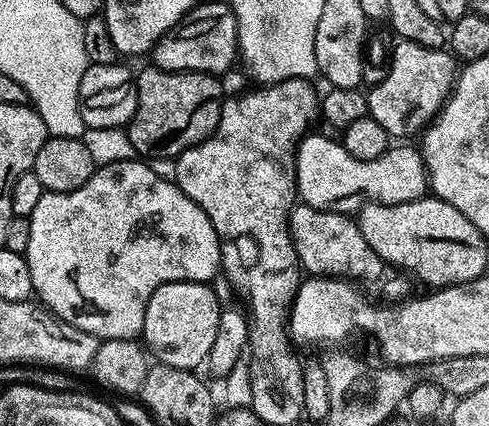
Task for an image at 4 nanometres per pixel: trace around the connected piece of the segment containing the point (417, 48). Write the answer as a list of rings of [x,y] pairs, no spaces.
[[[399,41],[397,45],[398,47],[395,50],[393,47],[392,53],[389,55],[384,80],[380,80],[380,84],[369,87],[366,99],[370,109],[369,117],[374,118],[376,124],[380,124],[380,128],[384,128],[384,132],[390,134],[391,139],[406,140],[409,139],[406,138],[409,134],[416,133],[415,135],[417,135],[419,132],[425,131],[426,127],[437,118],[438,111],[442,109],[442,105],[446,103],[447,98],[454,90],[460,66],[449,49],[428,48],[415,42],[403,41]]]

